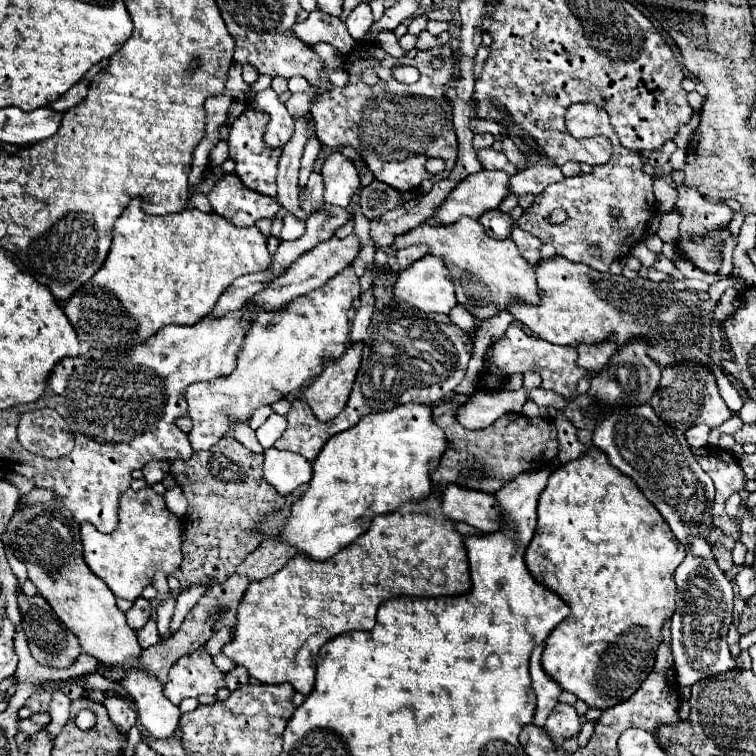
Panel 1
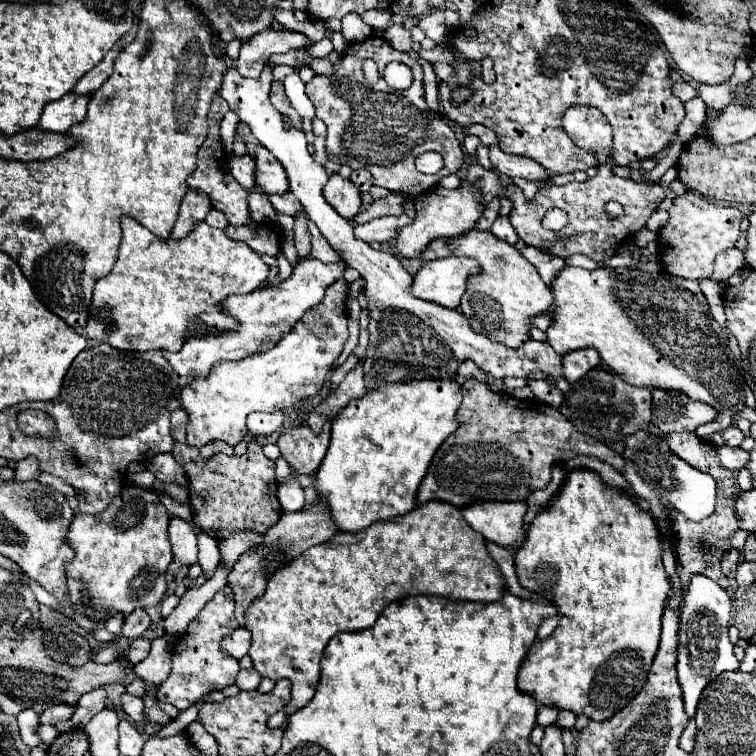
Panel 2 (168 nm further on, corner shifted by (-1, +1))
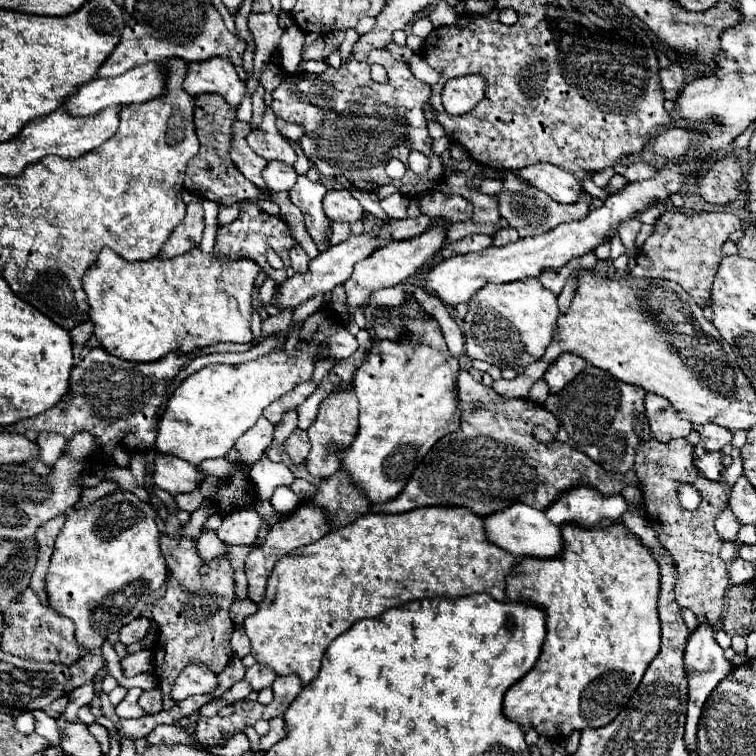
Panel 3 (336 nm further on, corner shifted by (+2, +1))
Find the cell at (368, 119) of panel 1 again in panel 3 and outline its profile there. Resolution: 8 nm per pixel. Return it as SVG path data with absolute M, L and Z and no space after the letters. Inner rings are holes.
M381 48L371 50L369 64L355 60L351 54L339 70L329 66L323 74L301 72L287 76L273 92L271 110L277 118L303 124L305 136L299 140L301 148L321 174L343 176L355 188L367 192L375 192L381 184L393 182L399 192L417 198L435 190L447 172L441 156L431 152L433 138L429 136L423 112L429 96L431 88L413 76L409 64L405 60L395 60ZM371 64L381 64L387 70L389 80L385 84L371 78ZM413 150L423 152L431 160L429 172L417 176L407 168L407 174L401 180L389 180L385 174L387 160L399 158L401 162L407 162L407 156Z

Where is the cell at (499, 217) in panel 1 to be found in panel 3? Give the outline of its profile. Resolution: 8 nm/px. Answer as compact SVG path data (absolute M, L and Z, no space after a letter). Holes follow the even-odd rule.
M501 228L501 230L497 230L497 234L493 236L493 244L495 244L495 246L505 246L505 244L517 242L517 240L519 240L519 236L517 236L517 230L513 230L513 228Z

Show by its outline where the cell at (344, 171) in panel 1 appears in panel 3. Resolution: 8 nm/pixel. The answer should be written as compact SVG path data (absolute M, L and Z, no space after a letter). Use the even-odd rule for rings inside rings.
M329 190L323 202L325 214L335 222L357 222L363 218L363 206L351 196L349 190Z

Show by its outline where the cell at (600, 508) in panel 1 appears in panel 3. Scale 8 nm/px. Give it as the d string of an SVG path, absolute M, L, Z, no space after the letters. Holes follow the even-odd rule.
M617 520L617 526L609 526L609 530L601 530L601 528L583 528L579 524L561 524L561 536L563 536L563 550L559 556L555 558L533 558L533 556L521 556L519 562L515 564L513 572L507 578L507 598L513 602L533 602L537 606L541 606L547 614L547 636L543 642L543 650L539 660L535 662L535 666L529 670L529 674L525 674L525 678L517 680L505 694L505 702L503 702L503 712L507 718L517 720L523 730L527 730L529 726L533 726L539 734L547 734L549 738L557 738L563 736L567 738L573 730L583 730L583 728L601 728L605 724L609 724L629 702L631 694L637 690L647 666L651 664L651 660L657 656L659 652L659 636L661 636L661 624L657 618L657 594L659 594L659 574L657 574L657 562L651 556L651 552L641 544L639 536L635 536L633 532L629 532L629 528Z

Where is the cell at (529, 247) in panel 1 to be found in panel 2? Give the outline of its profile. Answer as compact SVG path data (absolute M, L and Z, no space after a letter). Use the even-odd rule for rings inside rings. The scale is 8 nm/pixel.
M524 246L522 250L522 256L538 270L538 274L542 276L542 280L548 284L548 286L552 286L552 282L554 282L554 278L558 276L558 272L566 266L566 262L564 262L564 258L554 258L554 256L550 256L550 254L540 254L540 250L538 248L532 248L532 246Z

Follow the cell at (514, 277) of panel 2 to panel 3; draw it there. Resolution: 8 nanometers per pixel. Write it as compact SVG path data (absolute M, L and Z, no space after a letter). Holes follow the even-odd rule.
M537 278L487 284L469 300L469 312L463 318L465 352L471 358L485 360L499 368L527 366L545 354L557 316L555 294L543 288Z

